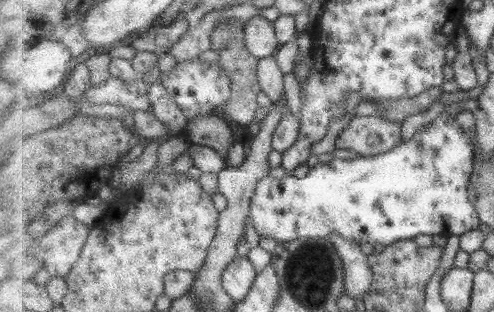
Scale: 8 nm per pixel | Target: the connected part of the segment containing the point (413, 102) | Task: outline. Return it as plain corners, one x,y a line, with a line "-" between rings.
436,86
428,89
424,93
416,97
401,97
400,99
387,99
381,100
378,98
373,99
373,103
379,107
382,119
391,121
392,123
404,123
412,115
418,118
422,111
426,111
438,97
442,97
444,91
442,86

